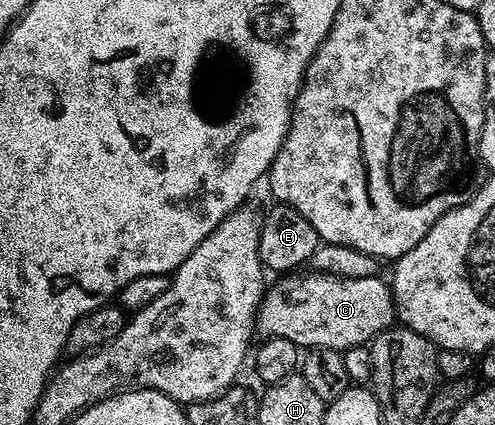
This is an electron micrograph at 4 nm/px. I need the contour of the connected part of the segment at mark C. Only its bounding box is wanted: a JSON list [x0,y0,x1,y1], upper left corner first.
[256,273,397,353]

